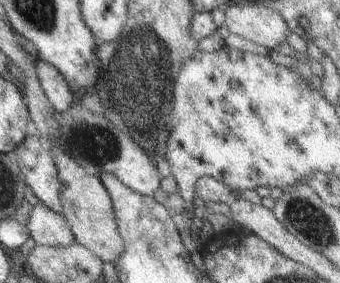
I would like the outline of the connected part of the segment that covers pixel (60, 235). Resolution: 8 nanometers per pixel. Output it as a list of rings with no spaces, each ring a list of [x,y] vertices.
[[[41,203],[31,206],[26,228],[35,245],[70,246],[75,243],[61,214],[56,214]]]

